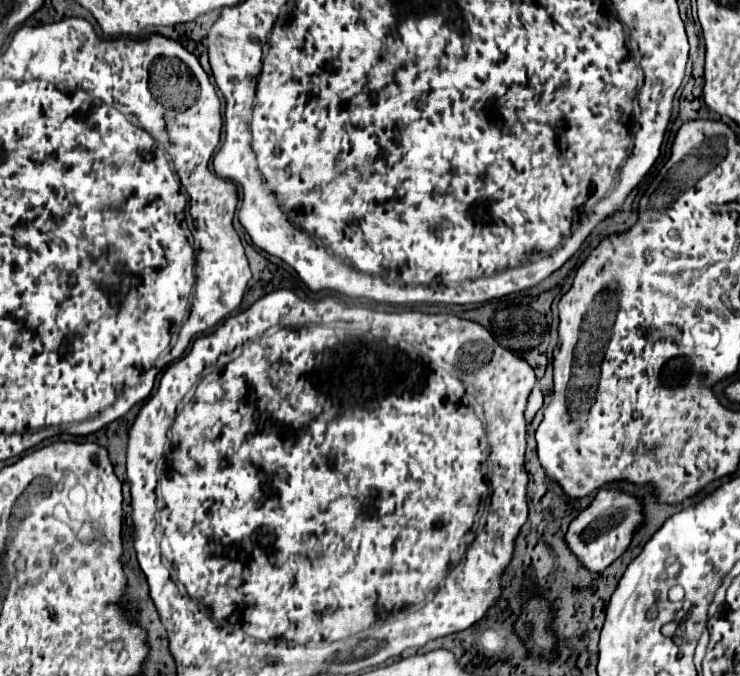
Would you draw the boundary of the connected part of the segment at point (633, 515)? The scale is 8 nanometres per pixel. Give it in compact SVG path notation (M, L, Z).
M601 489L593 503L581 511L569 525L565 543L569 551L579 559L579 563L593 573L605 571L619 555L625 553L625 549L631 543L633 531L643 523L641 515L641 505L637 499L633 499L627 493L621 491L611 491L611 489Z

